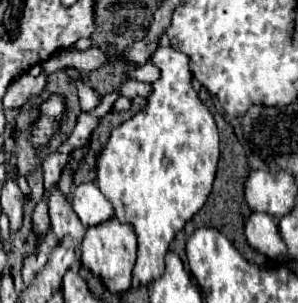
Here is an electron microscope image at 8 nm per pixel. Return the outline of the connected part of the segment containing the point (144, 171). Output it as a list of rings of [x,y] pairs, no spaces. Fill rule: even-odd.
[[[158,45],[152,55],[152,61],[162,75],[158,81],[152,83],[154,91],[148,97],[148,105],[112,131],[104,151],[98,157],[98,187],[104,197],[114,205],[116,219],[120,223],[130,223],[138,239],[138,259],[132,275],[138,279],[140,285],[150,285],[154,279],[162,277],[164,255],[168,251],[168,245],[174,235],[206,203],[220,155],[216,123],[190,85],[192,73],[188,67],[188,57],[170,45]]]

